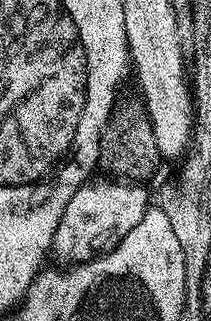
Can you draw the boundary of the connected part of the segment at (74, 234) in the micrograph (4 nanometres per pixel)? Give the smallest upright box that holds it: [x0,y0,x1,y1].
[52,181,151,265]

